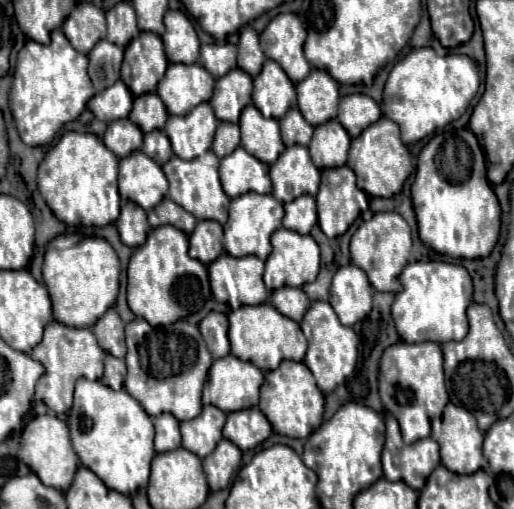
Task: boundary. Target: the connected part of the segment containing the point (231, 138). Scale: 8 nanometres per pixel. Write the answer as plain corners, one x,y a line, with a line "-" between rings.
220,122
212,142
212,152
224,158
226,154
232,154
234,148
238,146
240,146
240,126
232,122

